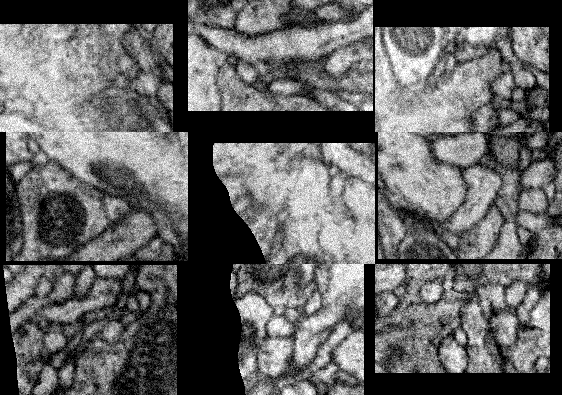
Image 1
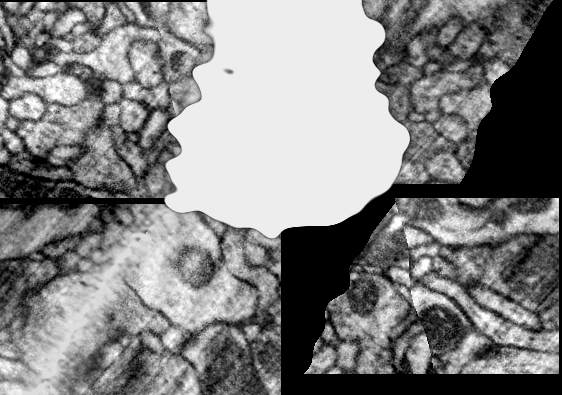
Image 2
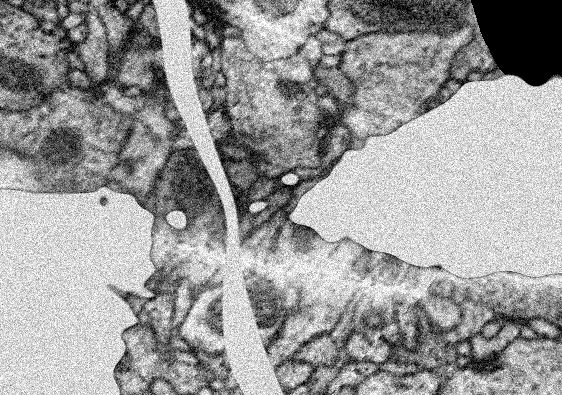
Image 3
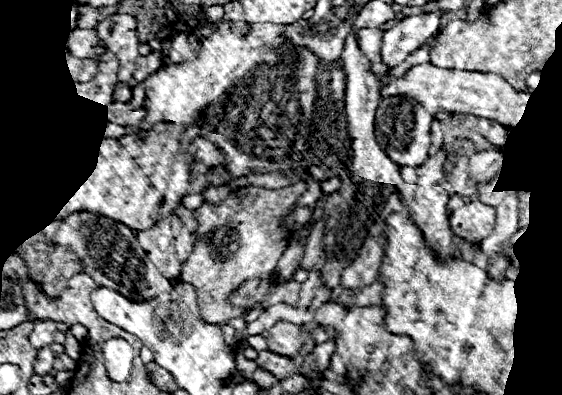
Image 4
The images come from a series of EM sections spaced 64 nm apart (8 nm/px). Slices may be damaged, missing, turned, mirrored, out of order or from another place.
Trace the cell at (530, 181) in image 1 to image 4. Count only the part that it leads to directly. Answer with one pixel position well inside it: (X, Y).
(424, 195)

